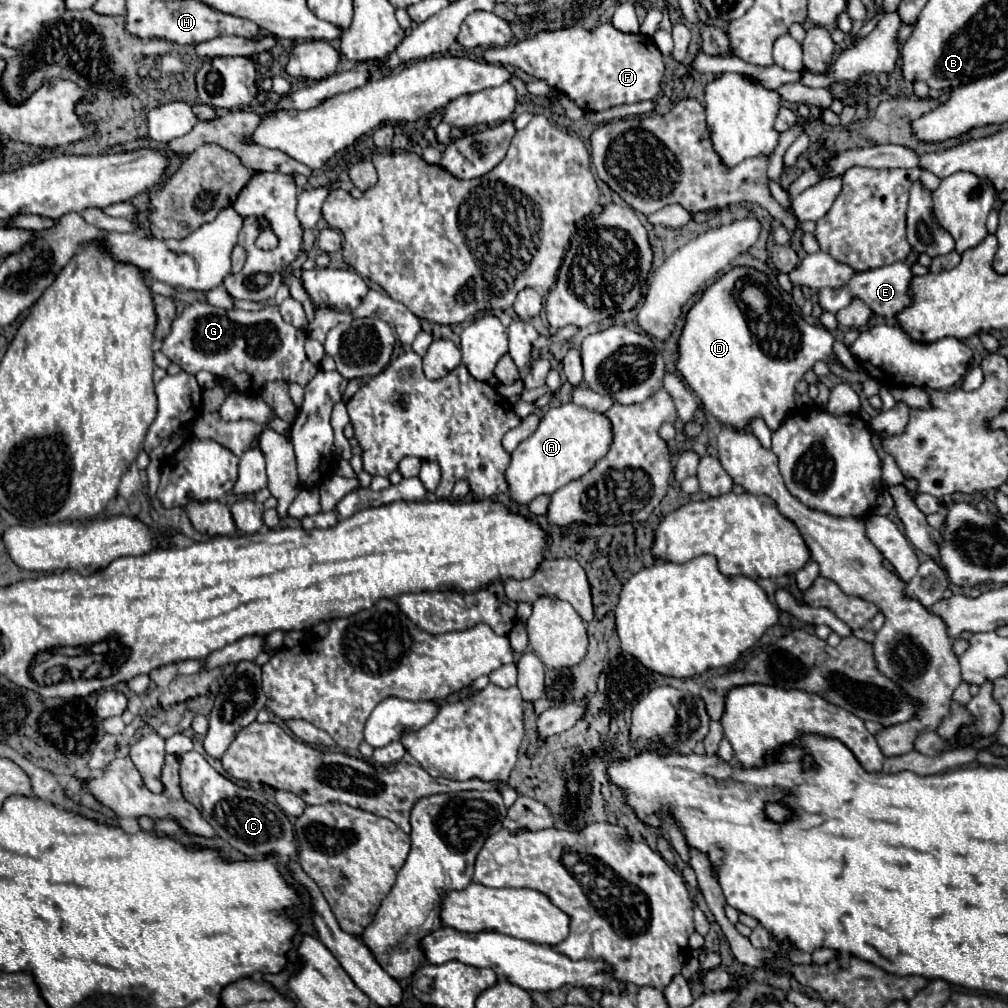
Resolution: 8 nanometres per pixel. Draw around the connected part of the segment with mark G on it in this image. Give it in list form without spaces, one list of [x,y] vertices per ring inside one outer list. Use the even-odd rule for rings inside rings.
[[[194,302],[172,322],[172,330],[162,342],[162,352],[188,374],[208,370],[218,378],[228,378],[236,390],[256,396],[272,380],[306,386],[314,378],[318,368],[308,360],[304,340],[306,332],[284,322],[278,306],[246,312]]]

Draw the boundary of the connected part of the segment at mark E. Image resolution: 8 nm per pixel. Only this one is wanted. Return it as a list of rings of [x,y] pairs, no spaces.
[[[894,262],[890,266],[882,266],[882,268],[876,268],[876,270],[858,272],[846,286],[820,288],[818,290],[818,300],[820,300],[820,306],[824,310],[838,312],[840,308],[846,308],[854,298],[860,298],[876,316],[894,318],[896,314],[900,314],[904,308],[908,308],[912,304],[912,296],[910,296],[912,278],[914,278],[914,274],[912,274],[912,270],[906,262]]]

